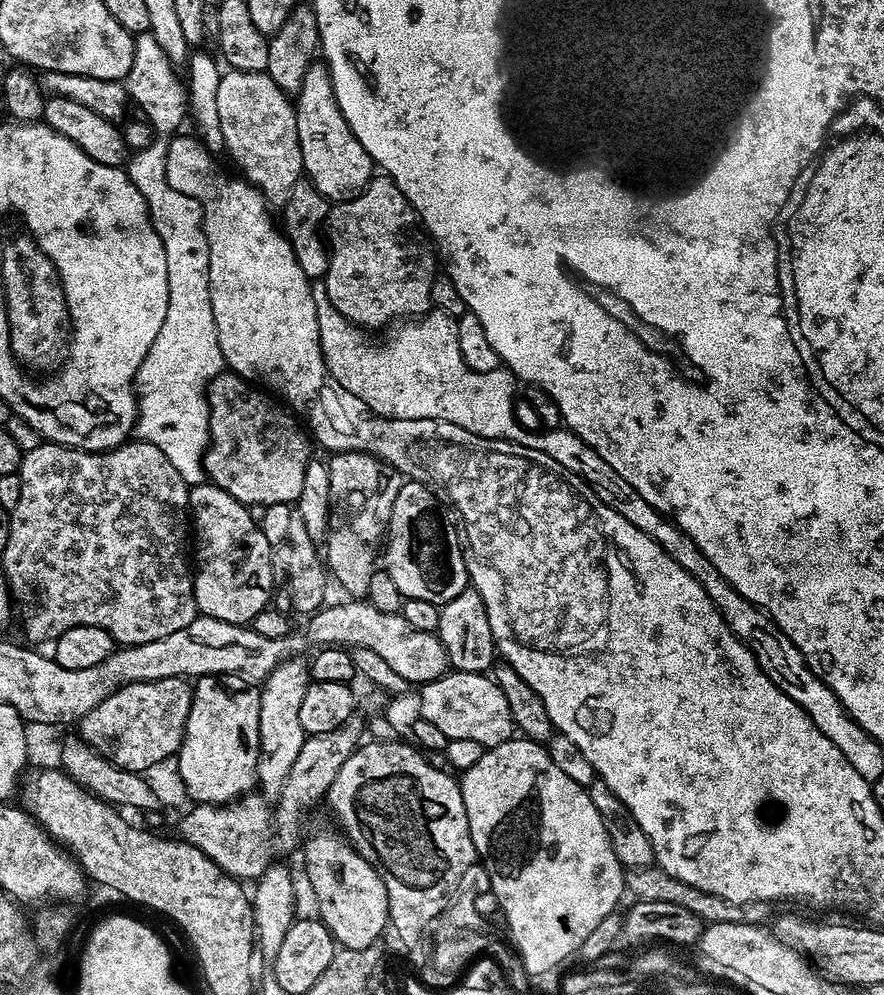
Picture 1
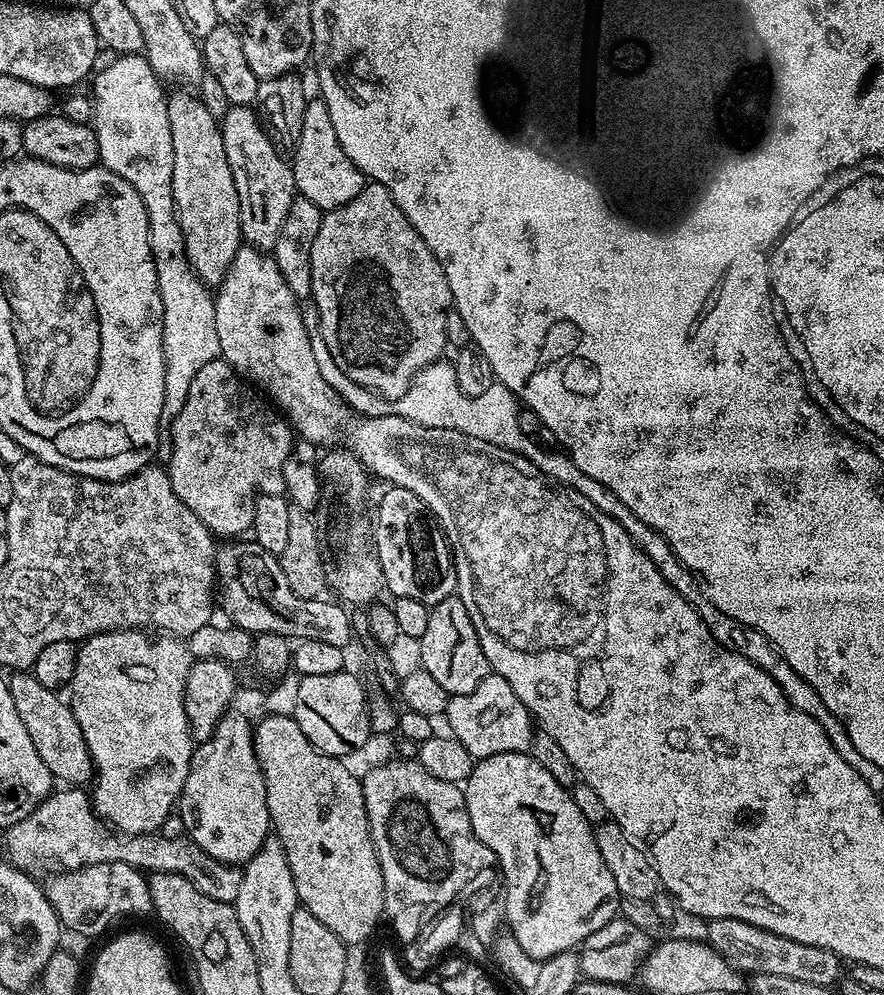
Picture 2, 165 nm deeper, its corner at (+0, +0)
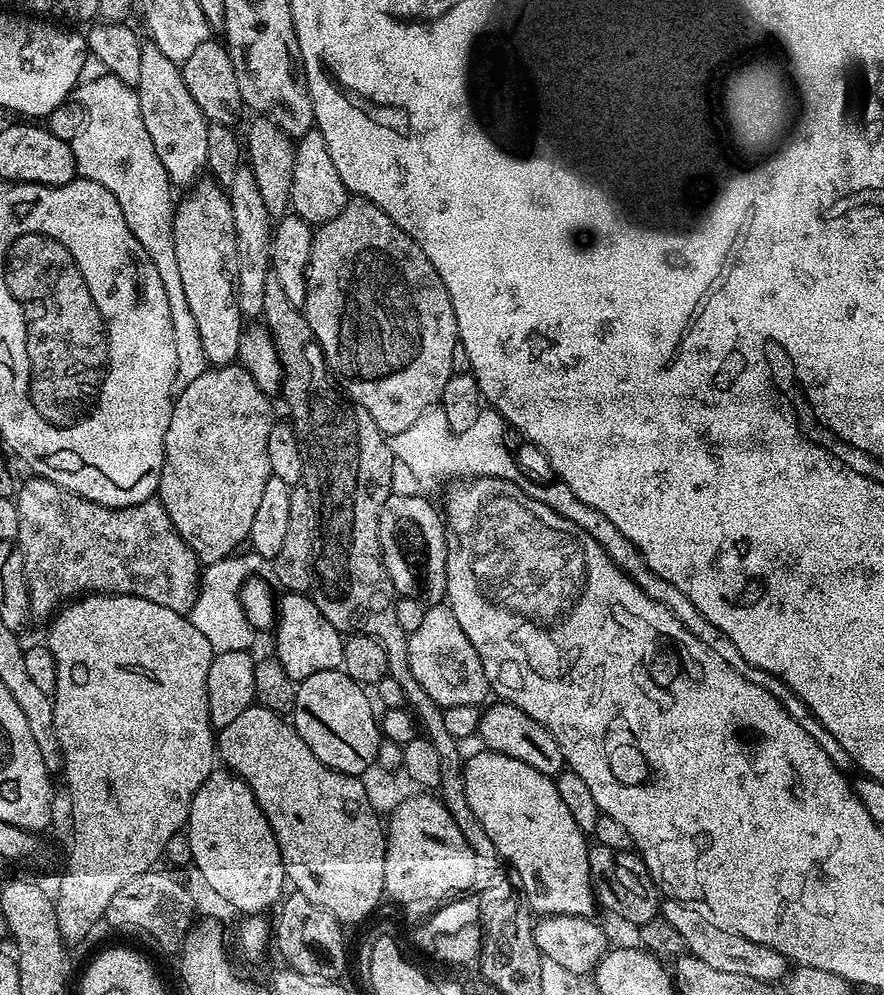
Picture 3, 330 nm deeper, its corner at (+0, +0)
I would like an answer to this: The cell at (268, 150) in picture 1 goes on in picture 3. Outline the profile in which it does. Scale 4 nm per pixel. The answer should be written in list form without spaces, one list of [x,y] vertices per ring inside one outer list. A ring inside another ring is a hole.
[[[241,166],[230,187],[230,199],[234,210],[234,230],[238,242],[238,302],[245,317],[259,317],[264,310],[266,278],[272,267],[272,230],[274,218],[258,194],[258,182],[254,182],[251,168]]]

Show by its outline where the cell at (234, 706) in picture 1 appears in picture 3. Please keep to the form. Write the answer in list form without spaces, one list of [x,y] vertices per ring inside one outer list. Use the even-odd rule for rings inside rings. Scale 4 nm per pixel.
[[[214,770],[202,782],[194,794],[188,811],[186,831],[190,838],[190,854],[194,868],[200,871],[208,888],[220,900],[225,900],[232,908],[237,908],[244,916],[259,916],[267,913],[267,908],[275,909],[285,895],[286,877],[284,863],[280,857],[280,847],[272,833],[264,811],[258,806],[250,786],[241,776],[231,770]]]

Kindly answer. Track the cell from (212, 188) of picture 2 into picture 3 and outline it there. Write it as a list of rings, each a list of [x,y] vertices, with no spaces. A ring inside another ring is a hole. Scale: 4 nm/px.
[[[212,178],[197,180],[181,196],[184,197],[181,200],[179,197],[176,204],[176,212],[172,215],[172,233],[174,234],[174,254],[178,257],[178,275],[182,278],[182,291],[186,293],[186,302],[190,306],[190,314],[194,314],[194,323],[198,325],[198,338],[202,338],[202,350],[204,351],[205,361],[212,366],[231,364],[239,357],[240,340],[244,337],[246,331],[245,324],[242,324],[244,320],[240,311],[240,303],[238,302],[238,242],[236,241],[236,231],[234,230],[232,201],[229,193]]]

